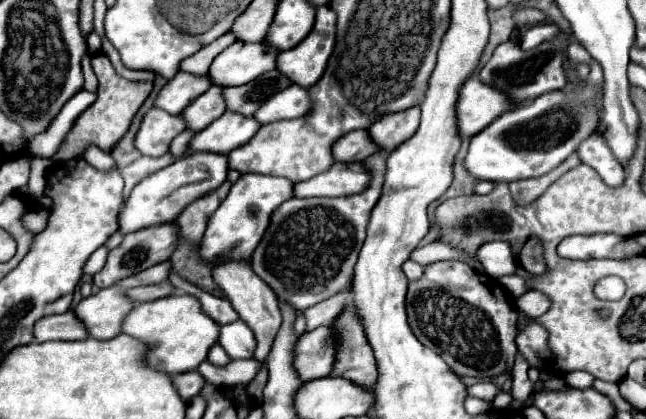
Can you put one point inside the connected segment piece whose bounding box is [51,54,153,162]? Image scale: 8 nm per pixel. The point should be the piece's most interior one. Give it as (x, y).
(118, 99)

